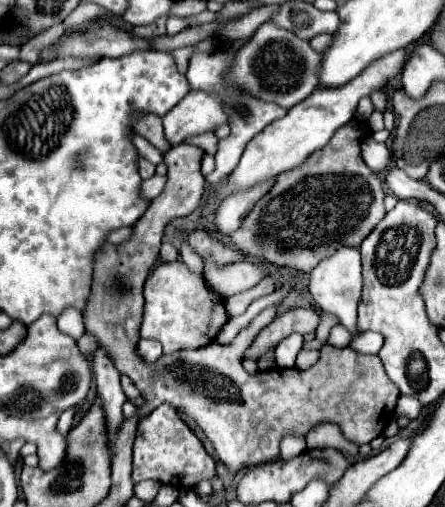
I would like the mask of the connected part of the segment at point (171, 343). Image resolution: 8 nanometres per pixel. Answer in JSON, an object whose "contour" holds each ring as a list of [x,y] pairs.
{"contour":[[[182,261],[162,263],[144,285],[144,319],[140,327],[140,337],[158,339],[164,353],[174,353],[180,349],[198,349],[214,341],[220,327],[228,321],[222,297],[202,279],[188,271]]]}

